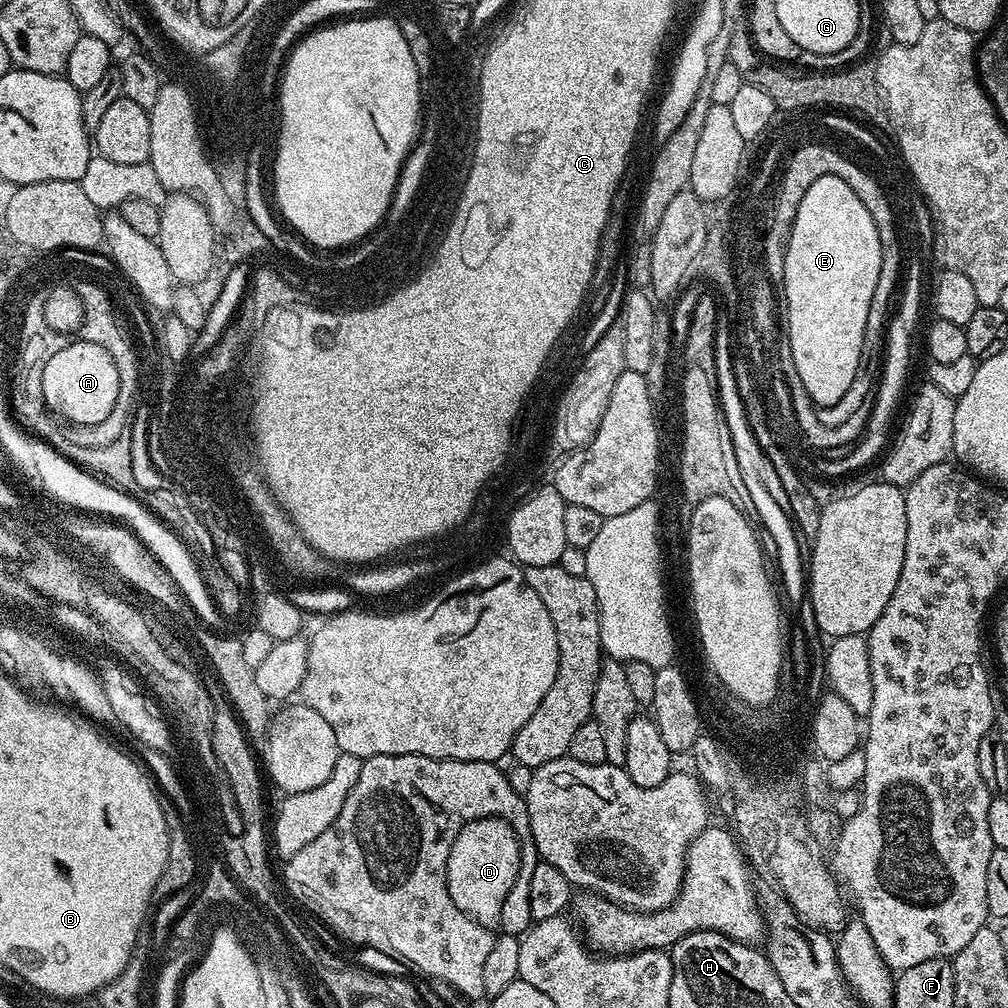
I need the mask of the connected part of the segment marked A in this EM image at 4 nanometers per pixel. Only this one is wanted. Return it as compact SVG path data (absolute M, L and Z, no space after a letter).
M76 340L70 342L65 349L59 350L54 358L50 358L43 375L42 387L45 391L45 400L53 413L60 416L62 414L76 424L100 424L103 420L107 421L114 410L119 390L119 368L117 362L112 360L111 354L99 344L94 341Z

